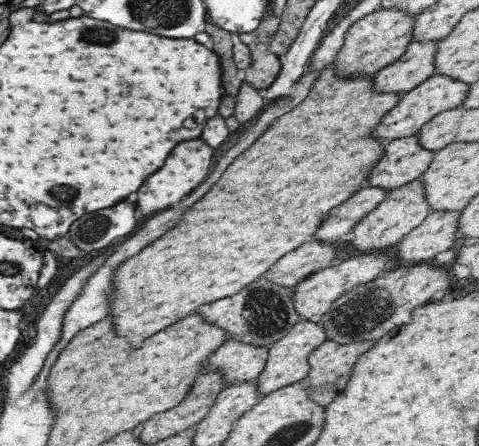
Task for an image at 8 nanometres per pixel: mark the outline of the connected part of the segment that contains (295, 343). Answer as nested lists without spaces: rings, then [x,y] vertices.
[[[303,320],[297,322],[287,336],[283,336],[283,338],[275,341],[276,342],[268,348],[265,368],[263,368],[263,371],[255,380],[257,393],[259,393],[261,397],[304,380],[307,372],[309,372],[307,356],[310,356],[311,352],[321,346],[323,342],[326,342],[325,332],[318,322],[314,324],[314,322]]]

